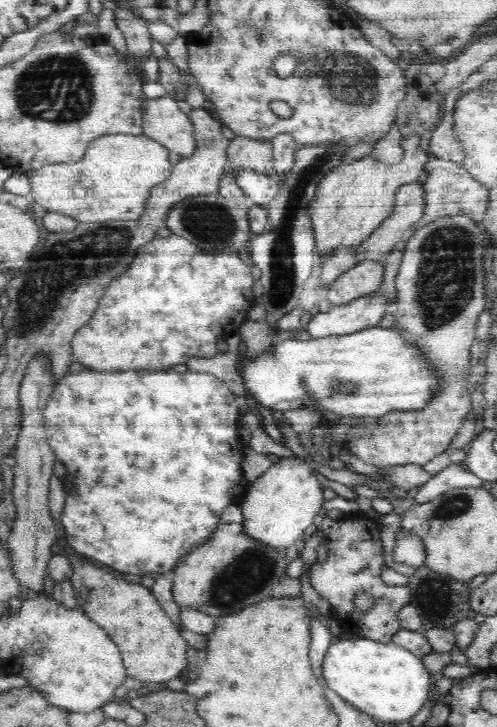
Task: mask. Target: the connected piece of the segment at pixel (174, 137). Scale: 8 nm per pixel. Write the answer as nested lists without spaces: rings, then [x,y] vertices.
[[[170,94],[143,103],[143,134],[163,143],[170,152],[189,157],[196,150],[195,132],[189,115],[180,111]]]

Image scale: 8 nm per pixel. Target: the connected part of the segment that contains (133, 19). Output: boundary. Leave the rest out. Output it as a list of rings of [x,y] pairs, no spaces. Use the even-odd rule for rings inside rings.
[[[117,8],[113,12],[116,26],[126,40],[127,56],[149,56],[153,38],[148,22],[140,18],[134,9]]]

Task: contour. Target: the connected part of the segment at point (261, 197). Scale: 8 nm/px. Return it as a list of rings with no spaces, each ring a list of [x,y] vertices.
[[[240,168],[236,172],[236,183],[248,195],[251,204],[266,206],[277,194],[276,180],[253,168]]]

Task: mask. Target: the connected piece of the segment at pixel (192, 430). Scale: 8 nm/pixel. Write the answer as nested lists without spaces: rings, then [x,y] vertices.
[[[85,368],[79,373],[69,373],[56,381],[47,406],[44,408],[44,428],[48,444],[60,462],[67,468],[66,479],[70,486],[65,487],[69,501],[65,503],[61,517],[61,535],[66,538],[66,545],[76,554],[106,564],[124,574],[144,574],[158,572],[166,574],[172,571],[176,562],[192,553],[199,545],[212,536],[220,522],[220,516],[228,506],[237,503],[246,493],[246,482],[242,474],[242,447],[238,442],[239,418],[236,396],[229,386],[213,374],[204,372],[172,372],[162,370],[116,370],[96,372]]]

